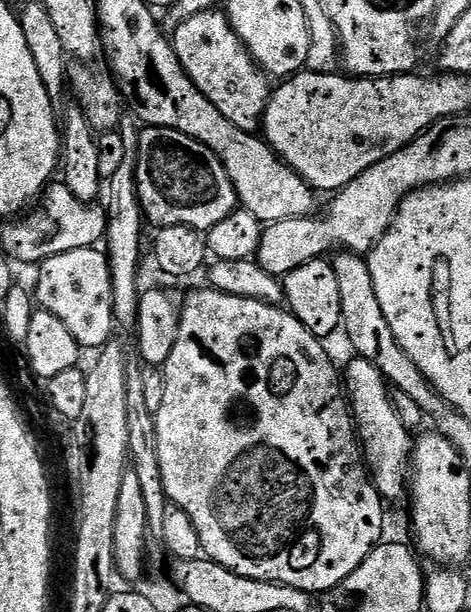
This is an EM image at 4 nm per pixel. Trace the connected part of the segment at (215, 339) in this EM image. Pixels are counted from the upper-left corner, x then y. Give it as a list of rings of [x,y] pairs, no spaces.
[[[204,287],[198,293],[190,295],[181,305],[181,326],[179,327],[179,335],[175,339],[175,347],[171,351],[171,355],[167,359],[167,363],[163,366],[165,375],[165,392],[163,394],[163,404],[159,406],[159,411],[155,415],[158,435],[158,453],[159,466],[163,477],[163,487],[166,489],[168,500],[172,504],[178,505],[183,511],[187,511],[187,515],[191,515],[191,523],[195,523],[195,531],[199,531],[199,539],[201,540],[201,552],[206,558],[215,563],[219,563],[223,567],[227,567],[231,571],[235,571],[244,577],[251,579],[259,579],[260,581],[274,581],[280,585],[287,587],[295,587],[302,589],[305,593],[314,595],[324,595],[329,590],[334,589],[339,583],[343,583],[343,579],[347,579],[347,575],[351,575],[351,571],[355,571],[359,567],[359,563],[363,563],[363,559],[367,559],[367,555],[373,551],[375,546],[382,540],[381,532],[385,529],[385,509],[383,498],[379,495],[379,491],[373,486],[373,478],[365,464],[363,456],[363,446],[357,436],[357,427],[353,420],[351,406],[347,400],[346,390],[343,388],[343,377],[333,366],[333,361],[329,358],[329,353],[324,349],[322,338],[311,335],[311,331],[307,331],[307,327],[303,327],[303,323],[299,323],[299,319],[295,319],[288,308],[278,307],[276,305],[268,305],[262,301],[255,299],[243,299],[235,295],[227,295],[226,293],[218,293],[212,287]]]

